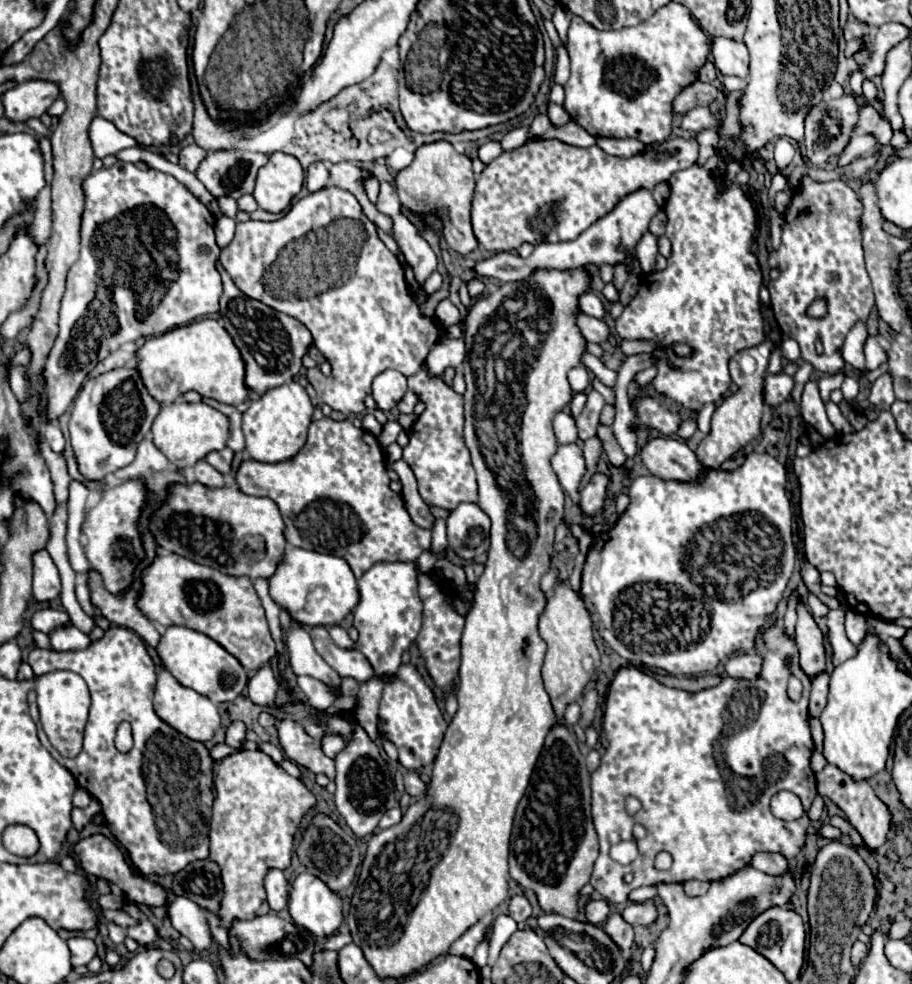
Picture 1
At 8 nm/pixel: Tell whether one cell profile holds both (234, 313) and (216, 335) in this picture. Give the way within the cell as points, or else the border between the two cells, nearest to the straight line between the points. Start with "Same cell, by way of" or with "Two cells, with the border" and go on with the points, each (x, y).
Two cells, with the border (218, 320), (223, 325), (223, 328), (227, 329), (237, 348), (242, 352), (243, 360), (246, 360), (246, 383), (247, 388), (250, 388), (252, 393)

